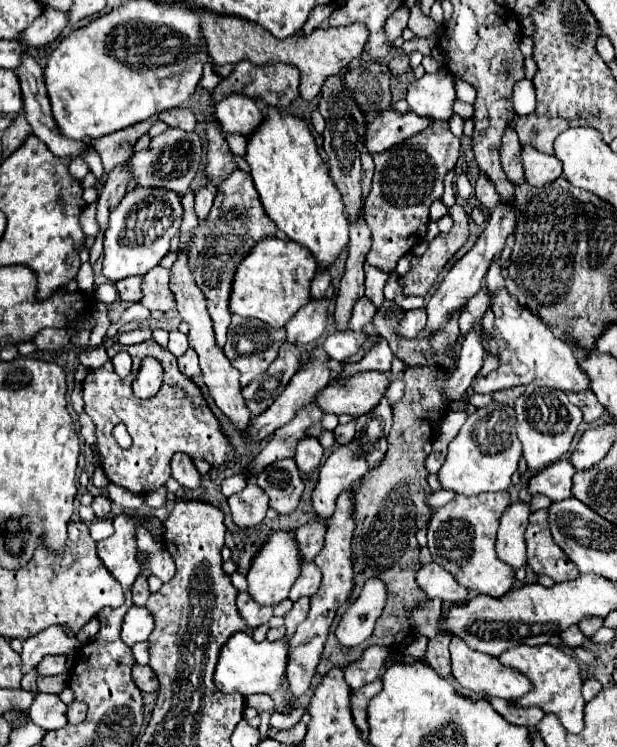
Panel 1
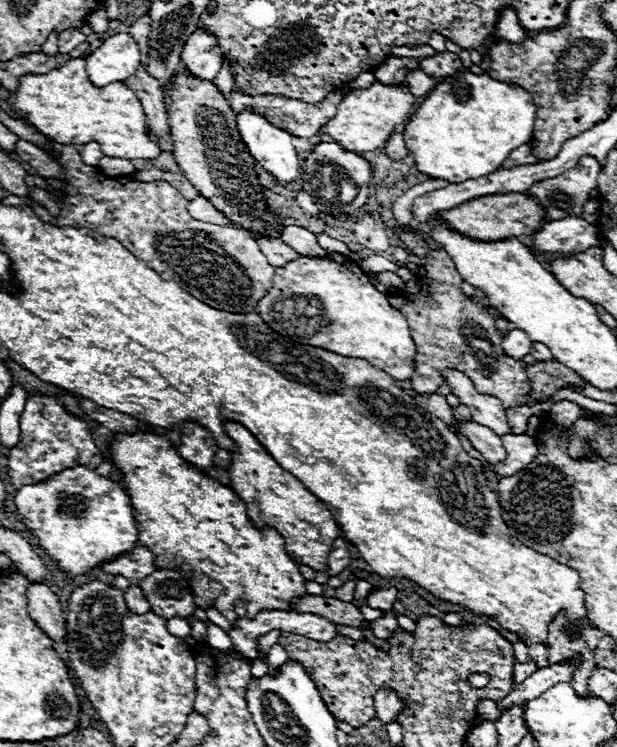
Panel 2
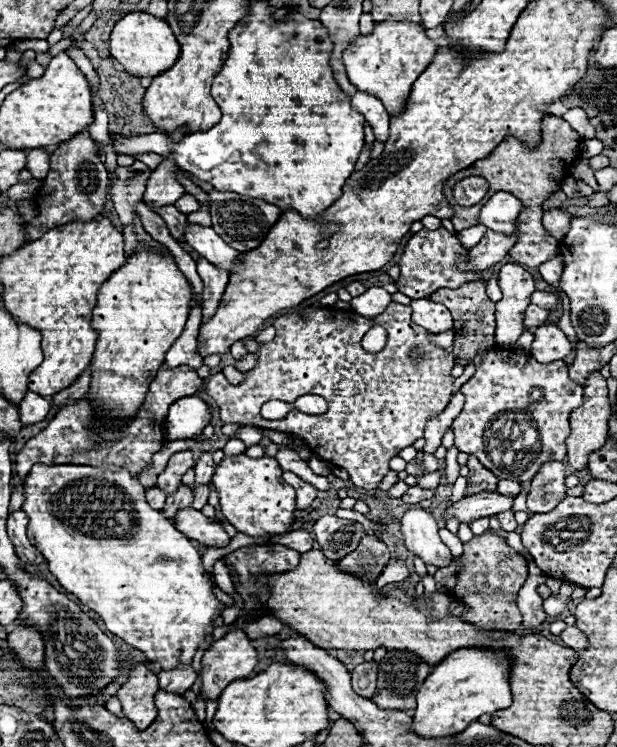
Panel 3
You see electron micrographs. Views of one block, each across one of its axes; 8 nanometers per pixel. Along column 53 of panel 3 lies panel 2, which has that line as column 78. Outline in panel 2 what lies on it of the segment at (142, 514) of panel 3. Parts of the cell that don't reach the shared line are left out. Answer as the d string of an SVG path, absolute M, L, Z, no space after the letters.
M74 466L66 472L60 472L52 476L46 482L38 482L34 486L24 486L16 490L14 496L18 514L22 516L22 522L32 530L32 534L38 538L40 546L46 550L46 554L56 560L56 566L70 574L84 574L92 568L98 568L104 560L110 560L126 550L130 550L138 540L138 528L134 518L134 508L130 504L128 494L122 490L122 486L110 478L104 478L96 474L88 466Z

